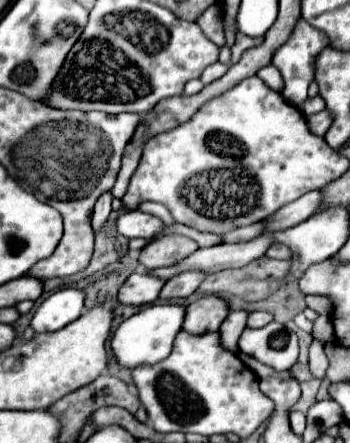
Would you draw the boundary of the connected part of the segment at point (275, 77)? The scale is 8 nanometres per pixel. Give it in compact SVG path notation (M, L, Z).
M267 65L267 67L259 69L257 71L257 77L261 77L261 81L265 81L275 91L281 91L283 89L283 79L281 79L281 73L277 71L275 65Z

